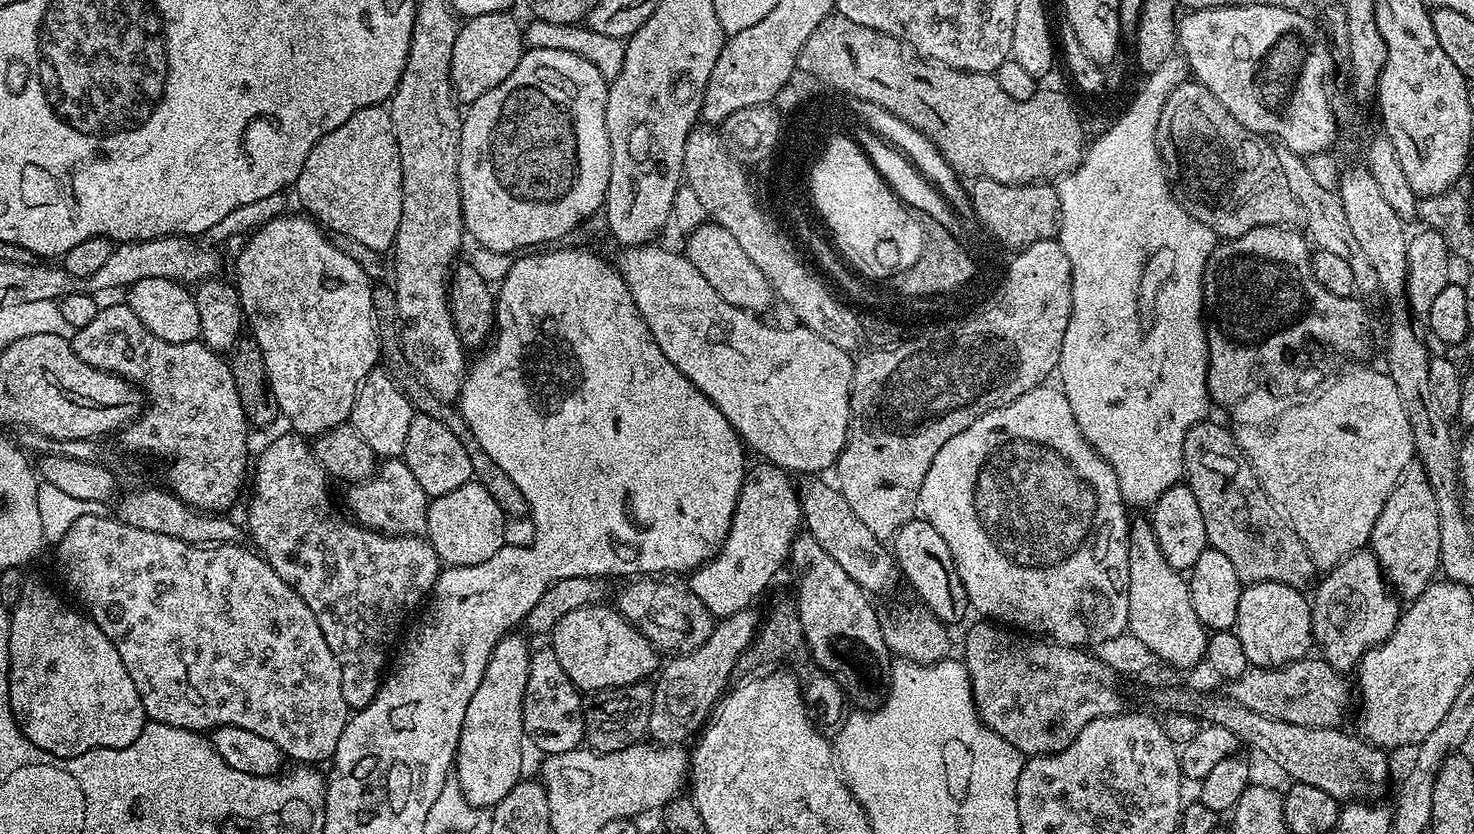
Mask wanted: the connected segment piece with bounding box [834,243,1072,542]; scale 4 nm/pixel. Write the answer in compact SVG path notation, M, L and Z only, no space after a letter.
M1036 244L1012 265L1003 291L984 311L968 319L962 317L961 324L948 325L940 332L929 327L925 336L916 334L891 347L869 350L861 360L855 361L848 445L835 463L834 473L840 479L838 489L871 533L887 541L917 515L926 470L930 470L930 462L934 462L938 450L942 450L954 434L962 434L962 430L982 418L982 414L1006 406L1014 402L1014 398L1041 387L1047 381L1044 379L1057 371L1062 338L1066 338L1071 313L1070 258L1060 255L1056 244Z

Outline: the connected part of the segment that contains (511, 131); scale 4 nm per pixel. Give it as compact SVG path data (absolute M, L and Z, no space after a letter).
M528 48L520 57L518 66L514 66L514 74L506 78L494 90L482 94L473 104L467 105L462 119L464 125L460 131L460 157L458 158L458 178L460 179L460 197L464 211L464 227L467 235L475 243L490 250L519 253L532 250L535 244L548 246L551 240L560 240L567 232L581 227L589 216L599 213L605 207L610 182L610 134L606 134L606 98L608 97L609 81L594 66L594 62L586 62L578 54L570 54L566 50L542 50Z

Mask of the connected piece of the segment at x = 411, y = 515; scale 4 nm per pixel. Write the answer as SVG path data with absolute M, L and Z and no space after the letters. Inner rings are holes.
M388 458L377 467L376 474L362 484L353 484L347 489L348 504L352 507L351 515L366 528L372 528L376 532L383 532L390 536L420 536L428 531L428 505L430 497L418 478L410 474L410 466L406 466L403 459Z

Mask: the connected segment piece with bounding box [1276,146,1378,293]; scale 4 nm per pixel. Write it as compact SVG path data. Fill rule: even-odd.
M1280 146L1276 148L1276 153L1278 154L1278 162L1282 162L1282 170L1286 174L1286 182L1290 186L1290 191L1296 195L1304 211L1302 224L1310 237L1311 243L1321 252L1338 254L1338 258L1346 258L1346 263L1350 266L1350 274L1356 283L1355 291L1357 293L1375 293L1378 289L1378 274L1374 274L1374 266L1370 266L1370 258L1366 258L1362 246L1358 246L1354 233L1350 231L1350 222L1346 222L1346 210L1342 210L1339 195L1336 192L1324 189L1310 175L1310 170L1306 170L1304 157L1299 156L1297 152L1292 152L1288 148Z

